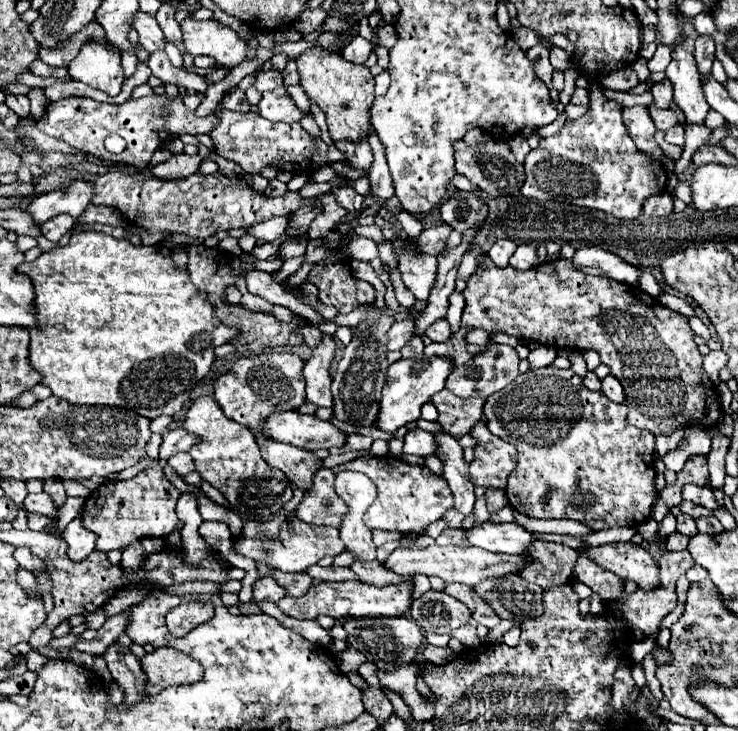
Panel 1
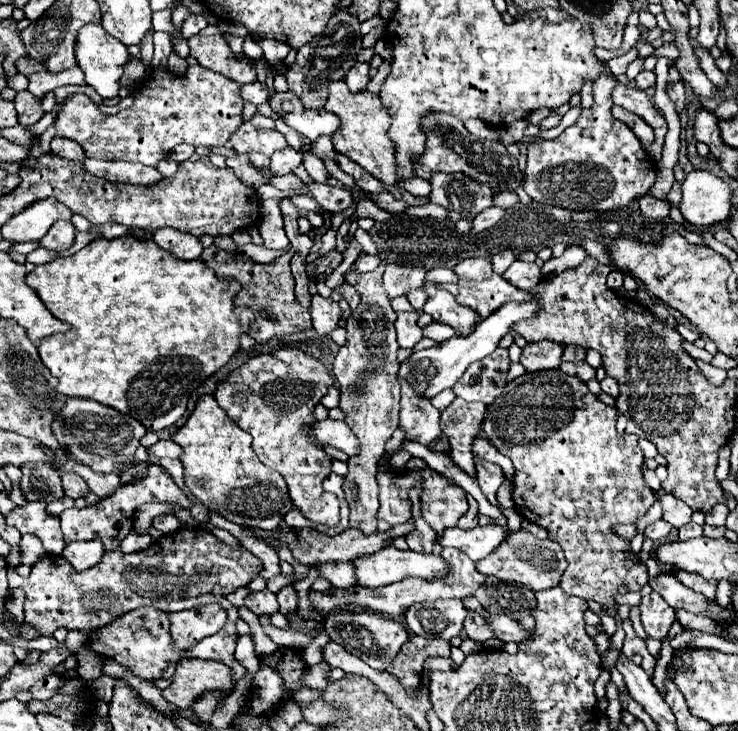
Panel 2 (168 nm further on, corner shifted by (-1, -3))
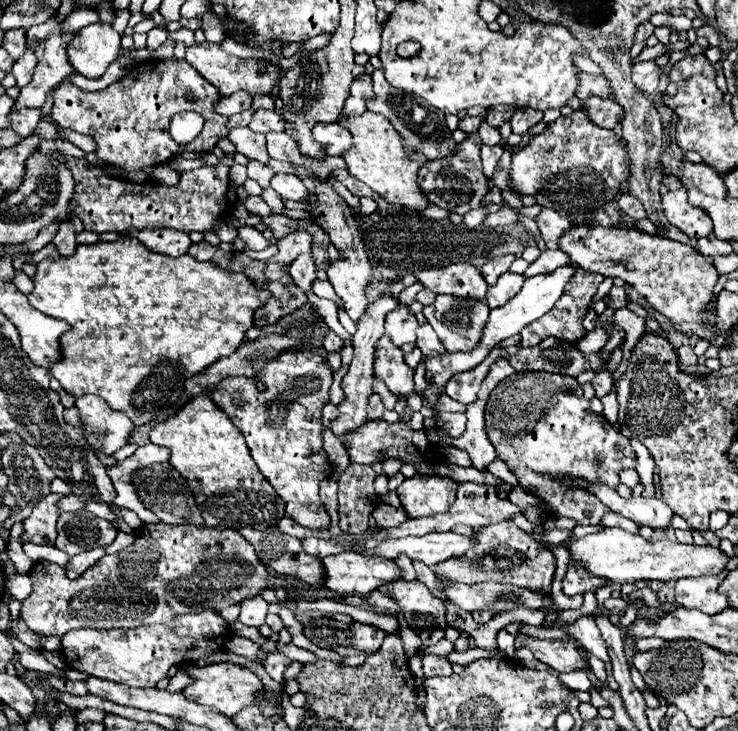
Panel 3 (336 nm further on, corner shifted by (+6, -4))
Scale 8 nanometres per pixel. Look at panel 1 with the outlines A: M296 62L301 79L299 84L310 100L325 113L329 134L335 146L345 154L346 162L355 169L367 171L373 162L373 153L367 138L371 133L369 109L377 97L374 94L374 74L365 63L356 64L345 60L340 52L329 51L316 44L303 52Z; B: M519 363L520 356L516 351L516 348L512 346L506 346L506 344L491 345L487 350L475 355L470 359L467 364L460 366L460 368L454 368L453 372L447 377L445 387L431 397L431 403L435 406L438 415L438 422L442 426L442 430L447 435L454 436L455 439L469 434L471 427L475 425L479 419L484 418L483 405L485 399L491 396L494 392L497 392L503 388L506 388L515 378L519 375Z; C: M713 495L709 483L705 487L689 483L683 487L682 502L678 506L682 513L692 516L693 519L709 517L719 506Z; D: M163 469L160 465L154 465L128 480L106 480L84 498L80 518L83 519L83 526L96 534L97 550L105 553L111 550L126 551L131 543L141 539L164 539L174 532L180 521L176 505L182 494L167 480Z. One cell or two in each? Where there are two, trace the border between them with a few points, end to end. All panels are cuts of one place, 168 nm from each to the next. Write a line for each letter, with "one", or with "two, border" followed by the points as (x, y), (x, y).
A: two, border (366, 138), (364, 136), (356, 139), (343, 138), (335, 142)
B: two, border (445, 387), (460, 398), (475, 397), (484, 400)
C: two, border (682, 499), (693, 501), (712, 511)
D: one

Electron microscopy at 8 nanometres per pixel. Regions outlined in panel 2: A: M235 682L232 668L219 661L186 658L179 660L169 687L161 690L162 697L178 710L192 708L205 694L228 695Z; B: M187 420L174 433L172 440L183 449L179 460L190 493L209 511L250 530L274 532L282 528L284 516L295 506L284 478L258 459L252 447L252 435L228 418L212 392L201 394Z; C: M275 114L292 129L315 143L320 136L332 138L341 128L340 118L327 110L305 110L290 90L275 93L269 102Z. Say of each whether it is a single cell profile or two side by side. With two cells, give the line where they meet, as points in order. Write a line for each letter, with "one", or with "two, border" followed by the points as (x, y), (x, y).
A: one
B: one
C: one

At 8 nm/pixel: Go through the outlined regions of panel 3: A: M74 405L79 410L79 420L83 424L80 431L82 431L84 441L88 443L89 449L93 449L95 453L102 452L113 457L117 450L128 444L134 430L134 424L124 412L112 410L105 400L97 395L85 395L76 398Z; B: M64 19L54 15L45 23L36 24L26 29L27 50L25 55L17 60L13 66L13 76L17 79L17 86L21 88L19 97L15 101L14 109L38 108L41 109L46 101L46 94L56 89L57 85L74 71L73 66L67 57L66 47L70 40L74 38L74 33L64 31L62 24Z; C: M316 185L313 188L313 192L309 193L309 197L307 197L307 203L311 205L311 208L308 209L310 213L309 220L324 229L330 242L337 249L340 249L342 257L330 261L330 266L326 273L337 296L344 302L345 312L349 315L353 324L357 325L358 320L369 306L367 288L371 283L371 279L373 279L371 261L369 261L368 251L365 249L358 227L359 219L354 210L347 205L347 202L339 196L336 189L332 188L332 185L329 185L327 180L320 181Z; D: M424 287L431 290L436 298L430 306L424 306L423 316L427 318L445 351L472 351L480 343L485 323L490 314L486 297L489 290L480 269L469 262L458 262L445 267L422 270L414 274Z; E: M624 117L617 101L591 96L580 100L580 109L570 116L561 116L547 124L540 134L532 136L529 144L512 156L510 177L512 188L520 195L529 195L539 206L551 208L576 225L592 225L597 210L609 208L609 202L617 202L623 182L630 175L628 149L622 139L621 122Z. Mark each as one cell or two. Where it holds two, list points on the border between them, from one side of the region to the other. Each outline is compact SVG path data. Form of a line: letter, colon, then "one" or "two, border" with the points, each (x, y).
A: one
B: two, border (27, 48), (35, 57), (36, 63), (31, 78), (21, 88)
C: one
D: two, border (436, 295), (447, 294), (485, 301)
E: two, border (580, 109), (585, 108), (588, 111), (588, 117), (602, 127), (618, 130)

